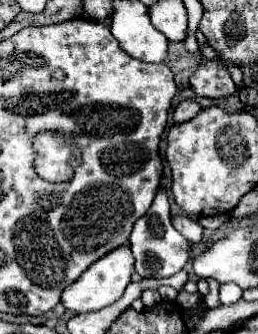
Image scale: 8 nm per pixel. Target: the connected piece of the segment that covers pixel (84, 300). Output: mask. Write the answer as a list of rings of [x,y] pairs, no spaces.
[[[126,243],[126,247],[118,247],[118,251],[112,251],[110,255],[106,255],[106,259],[98,259],[94,267],[88,267],[86,273],[78,277],[78,281],[66,287],[66,291],[62,293],[62,303],[68,311],[74,313],[90,313],[98,311],[100,307],[108,307],[122,297],[124,289],[130,283],[132,271],[134,271],[134,255],[130,255],[130,245]]]

